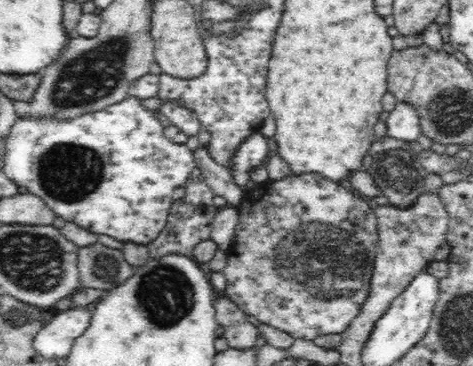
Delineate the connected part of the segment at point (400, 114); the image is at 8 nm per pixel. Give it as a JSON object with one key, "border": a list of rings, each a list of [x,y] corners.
{"border":[[[398,101],[385,122],[387,135],[405,142],[416,140],[421,132],[419,114],[416,113],[415,106],[408,105],[407,102]]]}

